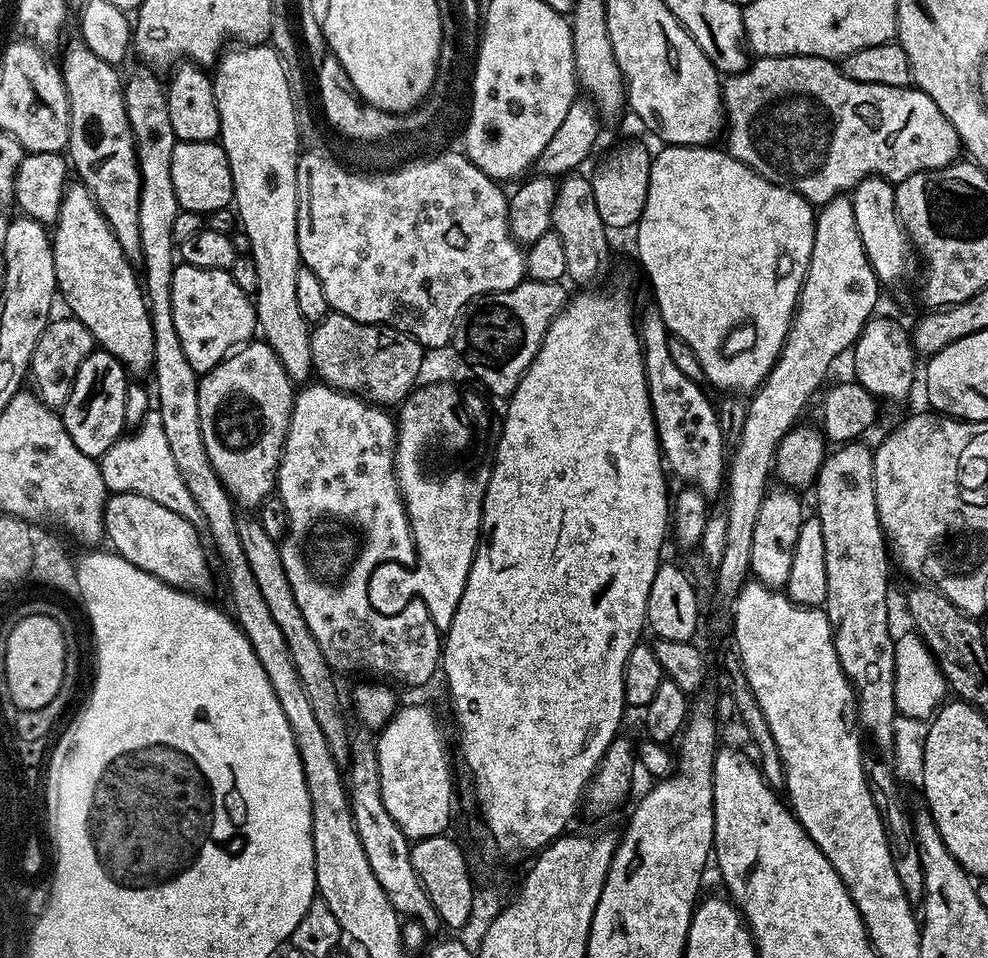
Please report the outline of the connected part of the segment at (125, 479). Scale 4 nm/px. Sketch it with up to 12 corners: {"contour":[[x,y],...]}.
{"contour":[[159,411],[98,463],[109,493],[200,516]]}

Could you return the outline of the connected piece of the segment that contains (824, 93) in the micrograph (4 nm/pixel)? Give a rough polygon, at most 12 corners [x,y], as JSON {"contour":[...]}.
{"contour":[[820,56],[723,81],[727,151],[814,206],[961,155],[915,86]]}

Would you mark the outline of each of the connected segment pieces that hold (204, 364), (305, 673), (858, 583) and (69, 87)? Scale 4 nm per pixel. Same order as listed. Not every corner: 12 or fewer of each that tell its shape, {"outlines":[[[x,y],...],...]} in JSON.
{"outlines":[[[180,262],[174,330],[198,374],[253,339],[256,306],[231,271]],[[238,529],[334,758],[349,759],[337,677],[286,582],[277,541]],[[873,449],[814,481],[838,662],[896,679]],[[117,65],[58,67],[67,159],[118,246],[140,251],[140,164]]]}

